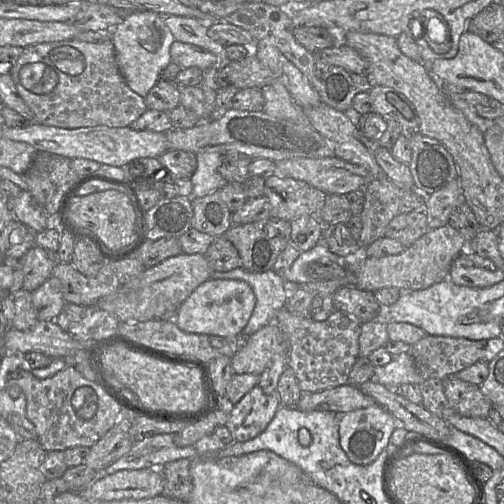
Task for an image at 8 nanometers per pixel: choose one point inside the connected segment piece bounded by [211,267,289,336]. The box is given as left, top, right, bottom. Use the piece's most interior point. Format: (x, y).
(271, 291)

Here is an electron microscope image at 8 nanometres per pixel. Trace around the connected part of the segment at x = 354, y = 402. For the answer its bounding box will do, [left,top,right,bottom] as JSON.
[296,383,376,414]

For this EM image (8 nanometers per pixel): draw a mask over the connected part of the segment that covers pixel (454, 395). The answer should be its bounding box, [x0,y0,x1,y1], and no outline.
[442,374,492,418]

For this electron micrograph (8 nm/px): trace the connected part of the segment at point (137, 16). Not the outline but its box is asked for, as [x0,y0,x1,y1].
[111,11,175,97]

